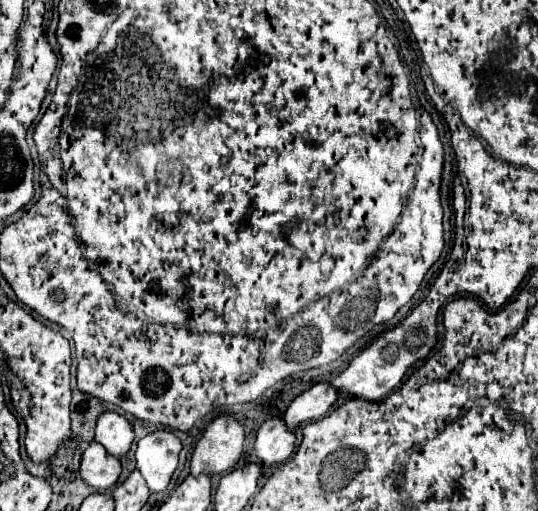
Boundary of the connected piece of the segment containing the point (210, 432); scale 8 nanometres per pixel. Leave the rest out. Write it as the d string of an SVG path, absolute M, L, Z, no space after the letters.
M220 414L214 418L202 438L196 442L190 472L196 474L226 474L230 472L242 456L244 428L232 414Z

